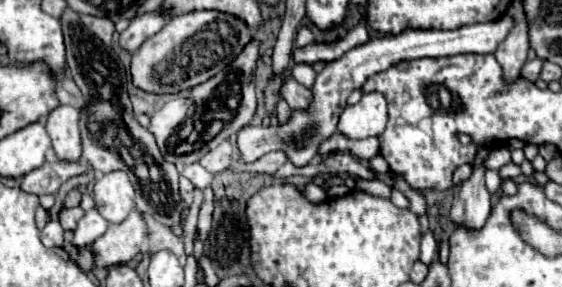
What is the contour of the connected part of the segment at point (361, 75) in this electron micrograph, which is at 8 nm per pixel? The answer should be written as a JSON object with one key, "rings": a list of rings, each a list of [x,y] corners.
{"rings":[[[504,16],[496,22],[486,24],[472,24],[462,26],[458,30],[404,30],[398,36],[384,36],[384,38],[372,38],[370,42],[348,50],[342,58],[330,62],[324,66],[324,70],[318,74],[314,84],[314,102],[306,112],[294,110],[292,120],[288,124],[278,126],[246,126],[238,134],[238,148],[244,162],[256,162],[256,154],[266,154],[272,150],[284,150],[290,158],[290,162],[298,168],[306,166],[316,150],[318,144],[326,138],[330,138],[336,132],[338,118],[342,110],[346,108],[346,100],[352,90],[360,90],[364,82],[370,78],[370,74],[378,74],[382,70],[388,70],[390,66],[402,62],[402,60],[416,60],[416,58],[436,58],[436,56],[452,56],[452,54],[490,54],[498,48],[498,44],[506,38],[506,34],[512,28],[512,18]]]}

